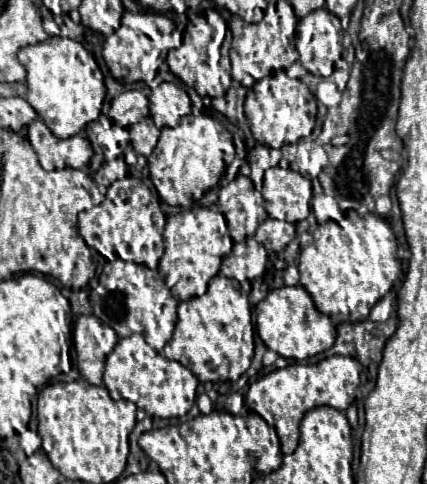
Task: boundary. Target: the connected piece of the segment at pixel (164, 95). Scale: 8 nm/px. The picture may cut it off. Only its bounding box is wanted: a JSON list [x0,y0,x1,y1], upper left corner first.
[148,83,192,129]

